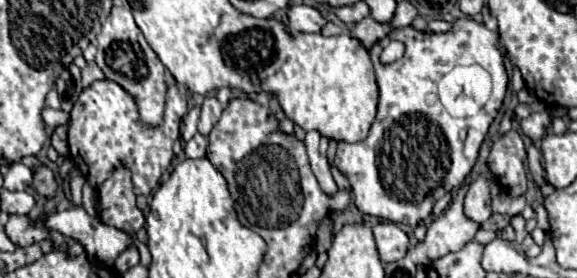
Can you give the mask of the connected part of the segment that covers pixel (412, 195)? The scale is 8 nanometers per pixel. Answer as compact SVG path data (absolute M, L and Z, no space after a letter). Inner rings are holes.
M458 18L444 34L428 34L412 26L396 28L368 50L380 90L378 116L366 142L340 142L334 160L336 168L348 178L354 204L362 214L416 226L432 214L432 206L438 198L464 184L508 86L504 54L498 40L498 30L488 30L484 24L470 18ZM390 40L404 42L406 52L400 60L384 66L380 62L380 52ZM458 64L480 64L492 76L492 94L480 108L478 134L472 134L474 130L468 118L452 118L438 98L440 78Z

